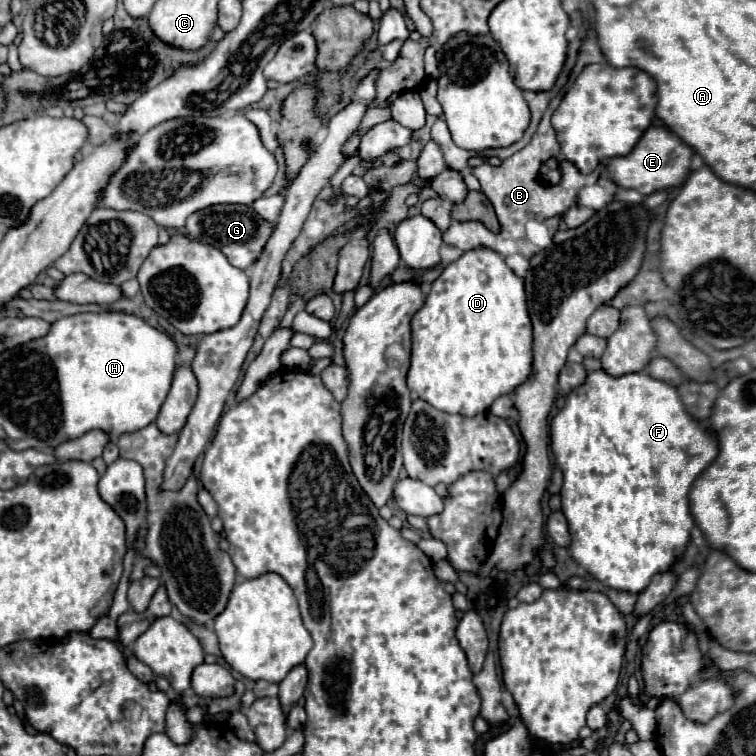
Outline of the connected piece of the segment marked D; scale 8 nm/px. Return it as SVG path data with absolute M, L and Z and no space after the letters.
M475 248L447 264L431 284L423 308L411 320L413 354L407 386L431 406L461 416L487 410L495 398L511 394L531 374L531 320L525 302L523 280L491 248Z

